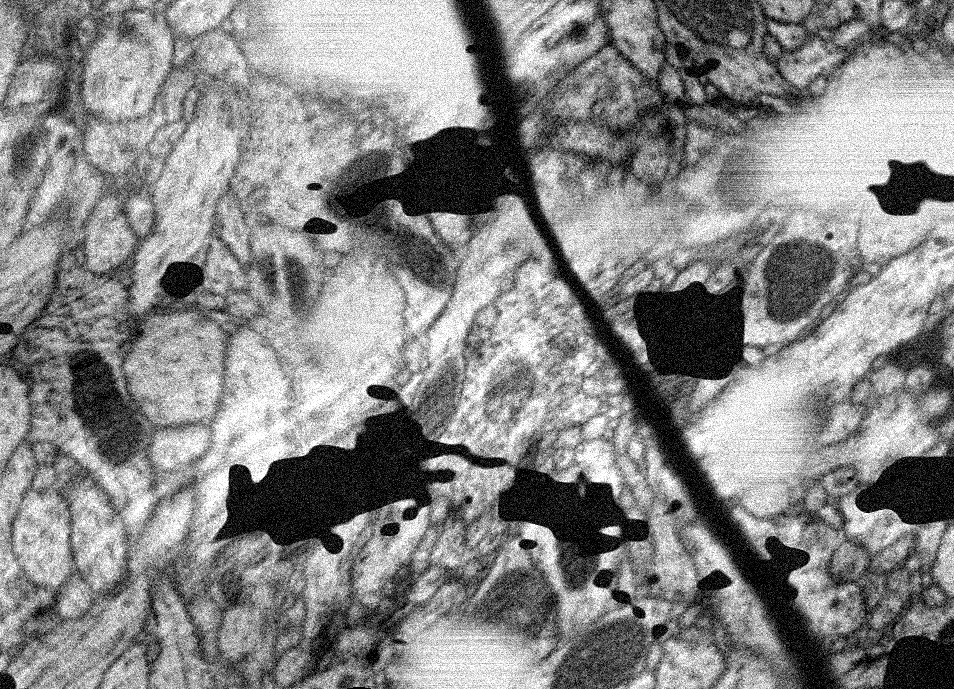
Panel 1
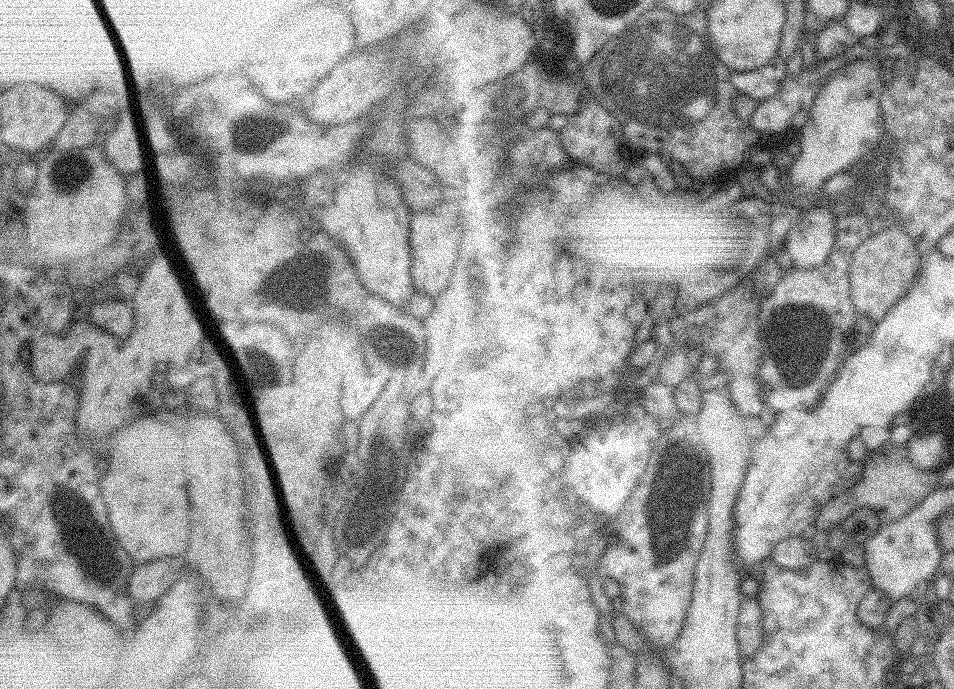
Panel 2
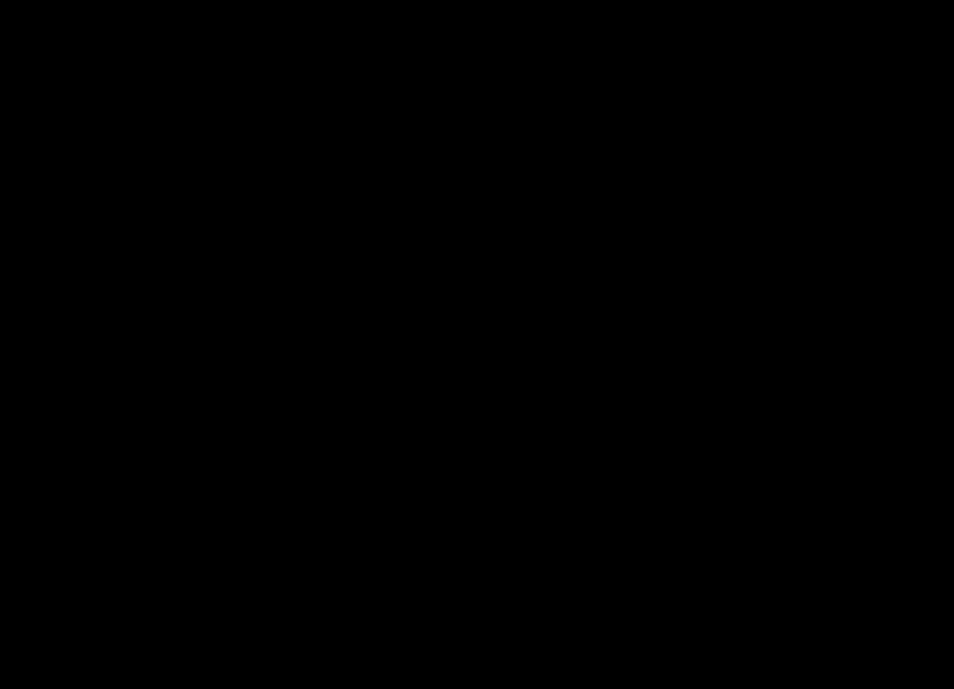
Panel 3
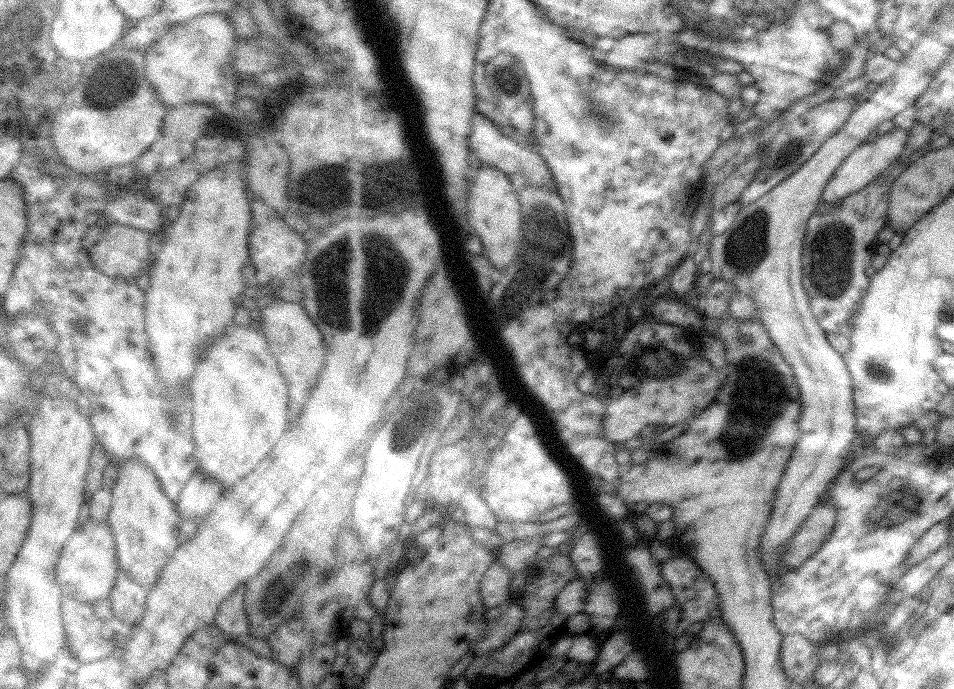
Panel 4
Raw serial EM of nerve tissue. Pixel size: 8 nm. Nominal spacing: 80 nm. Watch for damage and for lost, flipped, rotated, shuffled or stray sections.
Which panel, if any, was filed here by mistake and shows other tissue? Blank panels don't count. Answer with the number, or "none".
none

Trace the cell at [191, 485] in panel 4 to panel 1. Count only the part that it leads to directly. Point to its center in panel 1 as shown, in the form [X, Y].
[174, 448]

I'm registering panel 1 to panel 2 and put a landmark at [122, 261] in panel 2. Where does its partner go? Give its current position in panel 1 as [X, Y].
[146, 145]

